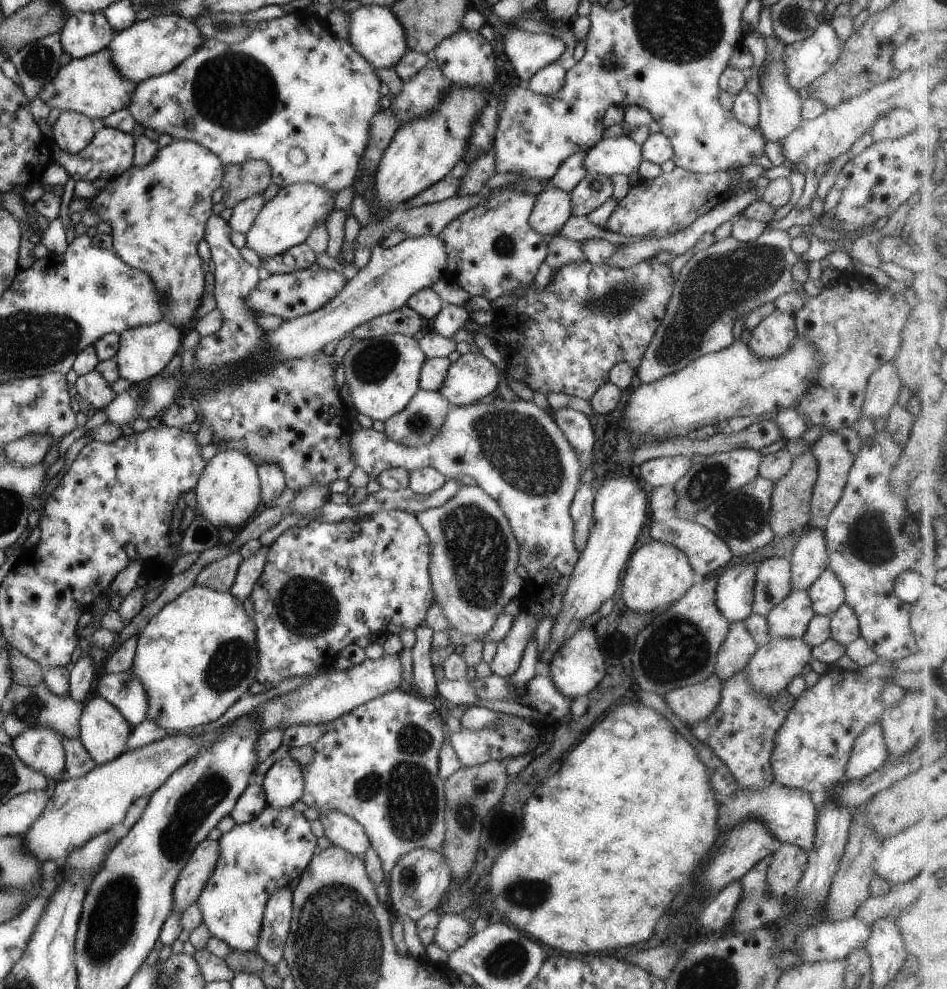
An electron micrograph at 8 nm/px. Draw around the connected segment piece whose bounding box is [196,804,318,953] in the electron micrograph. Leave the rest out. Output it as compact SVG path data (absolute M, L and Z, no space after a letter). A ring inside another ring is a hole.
M267 804L254 820L235 824L229 832L222 833L218 842L218 862L196 903L213 936L234 950L257 952L266 902L274 890L302 876L318 851L318 837L302 812Z

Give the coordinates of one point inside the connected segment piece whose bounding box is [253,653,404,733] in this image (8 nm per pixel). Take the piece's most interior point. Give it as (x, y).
(327, 696)

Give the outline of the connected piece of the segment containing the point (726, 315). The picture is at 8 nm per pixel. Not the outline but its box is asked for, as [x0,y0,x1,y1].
[637,230,803,383]

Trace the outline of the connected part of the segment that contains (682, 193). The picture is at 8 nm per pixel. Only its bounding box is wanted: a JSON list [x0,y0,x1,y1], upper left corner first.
[604,167,752,239]

